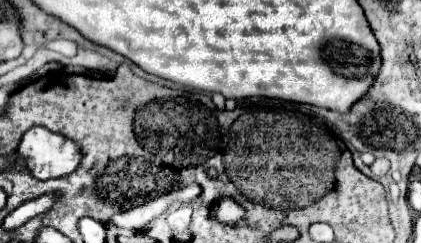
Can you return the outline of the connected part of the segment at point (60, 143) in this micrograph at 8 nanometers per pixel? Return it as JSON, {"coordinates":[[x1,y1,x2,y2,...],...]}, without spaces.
{"coordinates":[[42,126,30,128,24,134,16,154,26,160,28,170,38,180,64,178,72,174,82,160,82,152,76,142]]}

